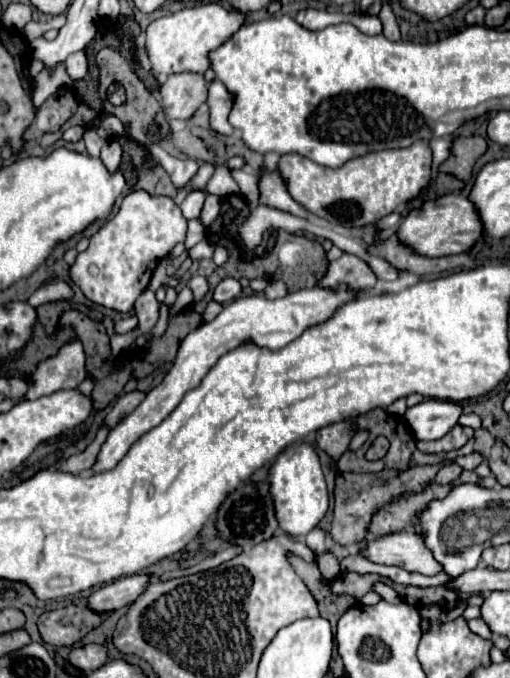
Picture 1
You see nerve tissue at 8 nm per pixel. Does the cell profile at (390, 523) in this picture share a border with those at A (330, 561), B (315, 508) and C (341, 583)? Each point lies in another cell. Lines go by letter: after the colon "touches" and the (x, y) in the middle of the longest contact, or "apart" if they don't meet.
A: apart
B: apart
C: apart

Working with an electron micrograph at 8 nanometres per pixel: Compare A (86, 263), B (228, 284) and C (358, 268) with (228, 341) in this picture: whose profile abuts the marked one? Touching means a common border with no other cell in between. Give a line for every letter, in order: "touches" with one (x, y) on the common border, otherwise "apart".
A: apart
B: touches (233, 300)
C: touches (342, 283)

